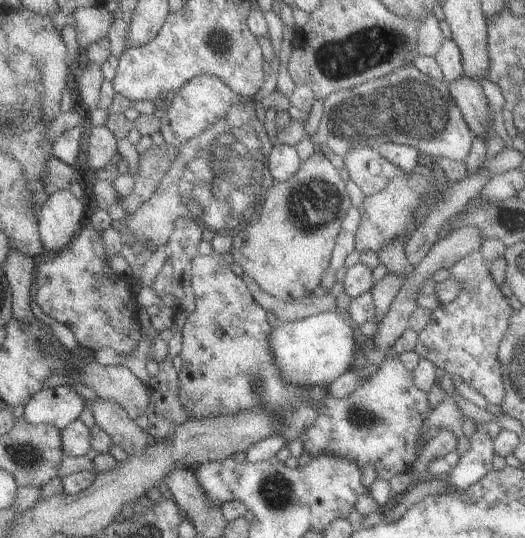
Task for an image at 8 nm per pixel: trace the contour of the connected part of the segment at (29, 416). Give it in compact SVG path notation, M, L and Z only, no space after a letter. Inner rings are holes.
M40 389L23 406L22 418L28 424L46 423L61 431L79 417L84 407L82 401L73 390Z

